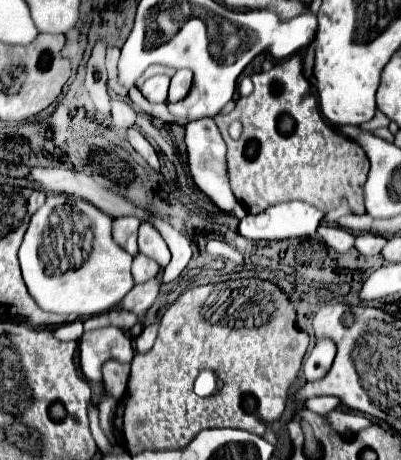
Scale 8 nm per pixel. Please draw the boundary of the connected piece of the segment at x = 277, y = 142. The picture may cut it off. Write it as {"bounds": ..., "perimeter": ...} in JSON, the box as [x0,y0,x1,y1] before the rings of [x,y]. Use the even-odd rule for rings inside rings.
{"bounds":[215,55,369,213],"perimeter":[[[299,55],[279,61],[273,69],[261,71],[251,75],[253,79],[253,93],[249,97],[237,99],[235,109],[229,115],[217,115],[215,123],[221,129],[221,135],[227,143],[227,171],[233,195],[245,203],[249,213],[259,213],[277,201],[289,199],[303,199],[315,205],[321,211],[331,211],[339,207],[343,201],[351,207],[353,213],[365,213],[363,205],[363,183],[369,171],[369,159],[363,149],[349,139],[329,139],[329,125],[321,117],[317,109],[317,95],[311,91],[309,81],[299,71]],[[231,121],[243,123],[243,133],[239,139],[231,139],[227,127]]]}

